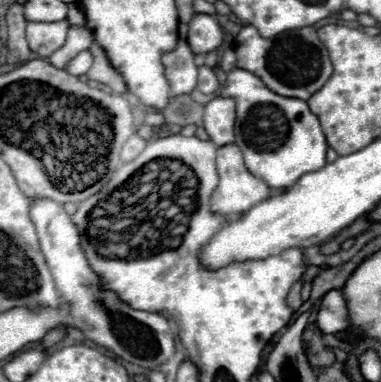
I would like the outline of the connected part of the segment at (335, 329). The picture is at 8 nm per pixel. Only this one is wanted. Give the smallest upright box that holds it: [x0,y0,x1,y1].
[316,290,350,334]

